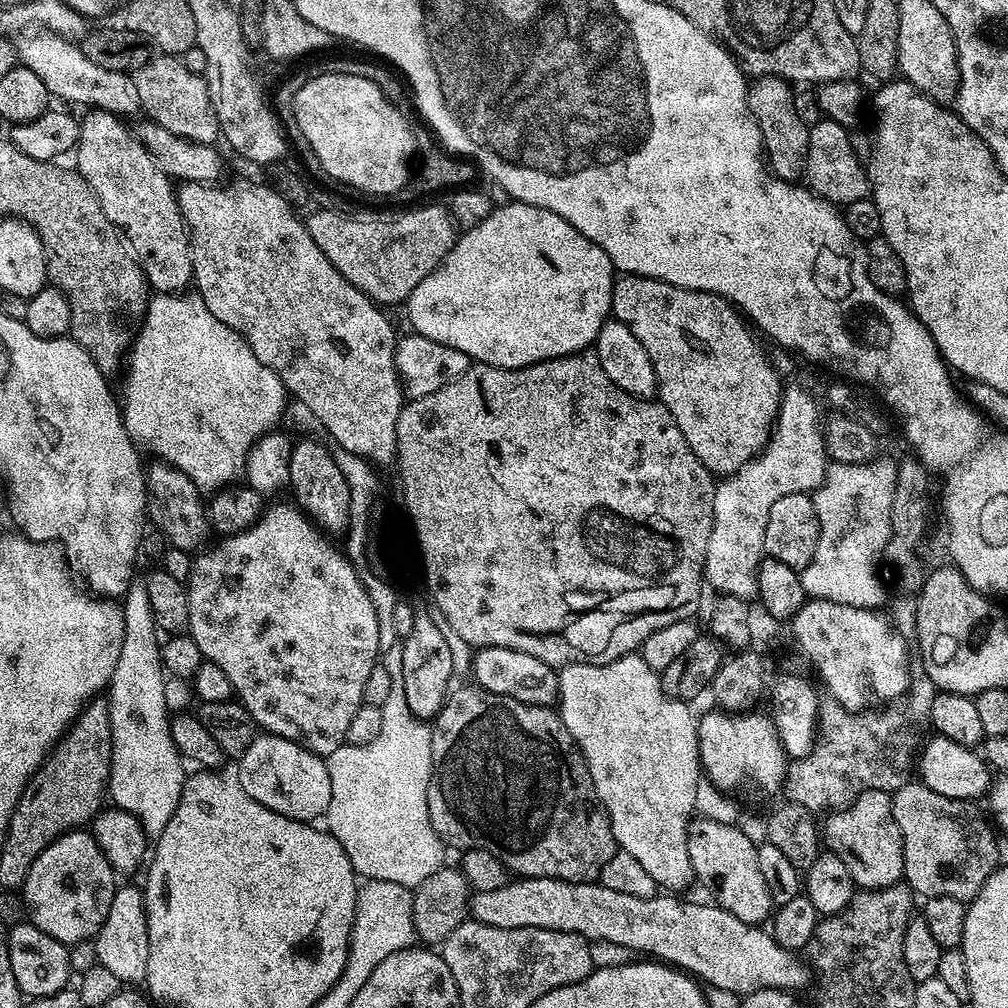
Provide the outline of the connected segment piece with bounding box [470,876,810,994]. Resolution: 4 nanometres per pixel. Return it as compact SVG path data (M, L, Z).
M529 876L513 879L503 884L498 890L476 892L470 900L470 916L471 919L482 922L486 926L545 928L559 932L573 932L583 936L589 942L617 944L628 949L632 954L644 952L640 954L648 958L659 958L663 963L691 974L709 989L721 988L727 992L747 994L763 988L797 990L796 988L804 988L807 984L809 987L810 969L807 963L797 953L778 946L771 931L742 922L742 918L734 918L734 914L730 914L715 902L687 904L680 899L684 898L677 898L672 894L660 894L651 900L643 900L634 898L632 894L618 894L618 890L605 888L599 882L571 884L565 880Z

